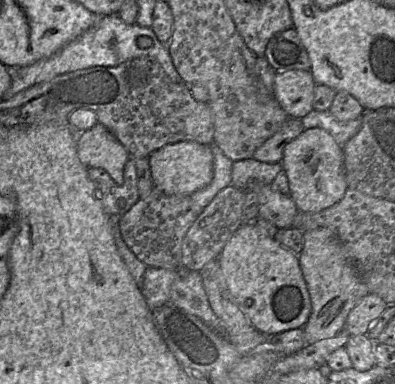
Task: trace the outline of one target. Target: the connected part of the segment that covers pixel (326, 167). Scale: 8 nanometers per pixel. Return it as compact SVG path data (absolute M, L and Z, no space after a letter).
M321 128L304 129L284 147L282 169L288 179L290 197L298 211L317 213L339 202L348 189L343 146Z

